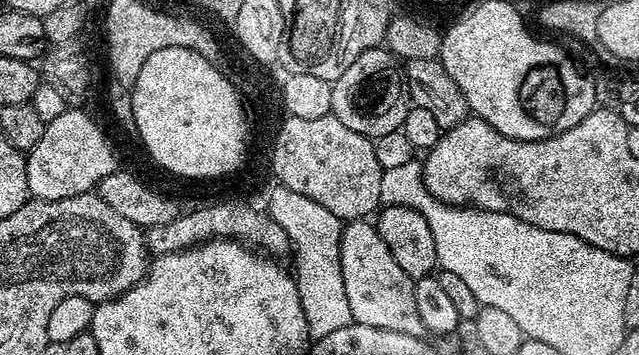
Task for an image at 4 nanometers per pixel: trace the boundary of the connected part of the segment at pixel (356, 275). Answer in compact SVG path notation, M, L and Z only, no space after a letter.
M371 220L350 221L341 228L340 266L355 324L382 327L411 337L420 337L425 332L422 319L418 319L418 307L414 307L414 279L398 267L390 247L382 243L382 235L378 235Z

